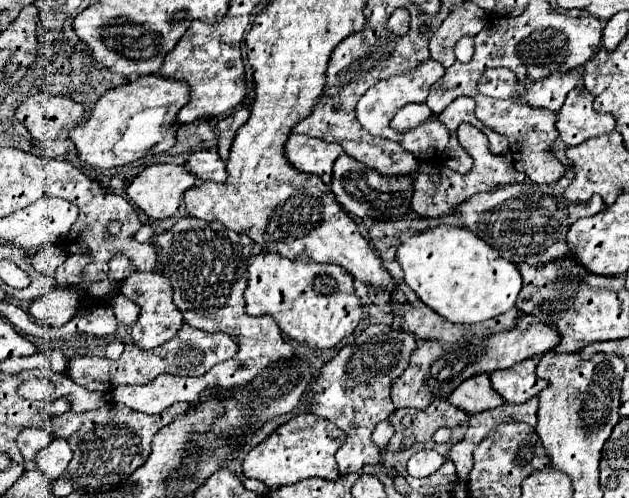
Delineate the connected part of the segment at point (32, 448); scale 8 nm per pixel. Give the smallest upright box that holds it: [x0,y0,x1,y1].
[19,429,53,469]

